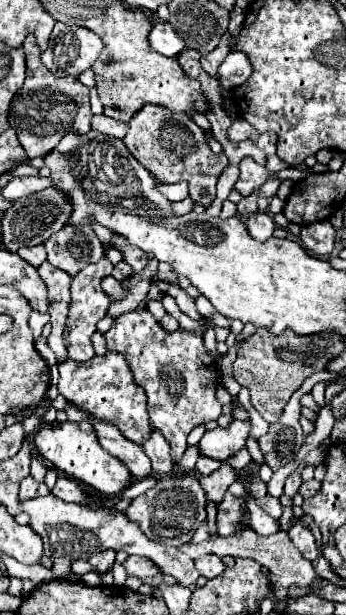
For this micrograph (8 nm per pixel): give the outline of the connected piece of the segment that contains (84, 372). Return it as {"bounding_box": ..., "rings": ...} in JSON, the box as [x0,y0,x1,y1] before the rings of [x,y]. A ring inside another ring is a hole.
{"bounding_box":[57,353,153,445],"rings":[[[107,353],[103,357],[95,355],[89,361],[67,359],[59,365],[59,373],[61,377],[57,387],[67,401],[75,403],[81,409],[87,409],[99,419],[113,423],[123,437],[137,445],[143,445],[149,439],[153,427],[149,423],[149,415],[145,409],[147,397],[145,391],[135,383],[133,371],[121,353]]]}

